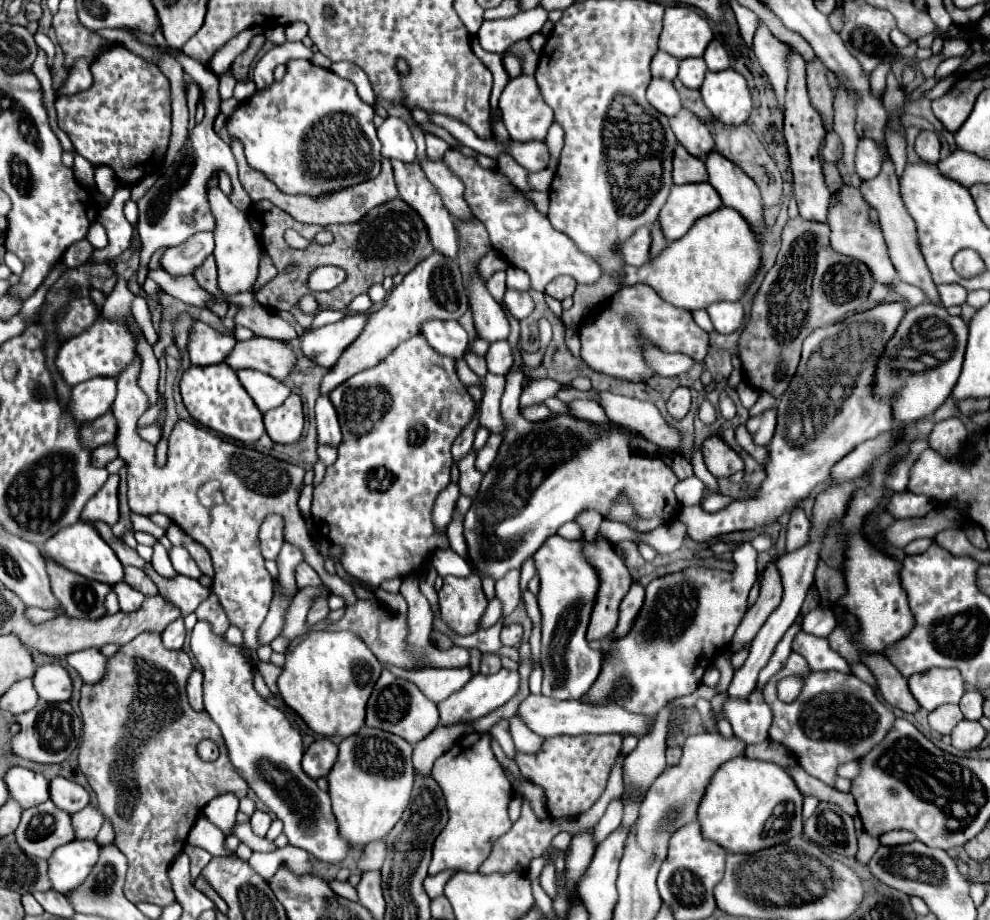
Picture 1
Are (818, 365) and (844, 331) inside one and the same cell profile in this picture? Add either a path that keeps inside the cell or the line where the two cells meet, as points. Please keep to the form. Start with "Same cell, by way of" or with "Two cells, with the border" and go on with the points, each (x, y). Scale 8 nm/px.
Same cell, by way of (831, 366)

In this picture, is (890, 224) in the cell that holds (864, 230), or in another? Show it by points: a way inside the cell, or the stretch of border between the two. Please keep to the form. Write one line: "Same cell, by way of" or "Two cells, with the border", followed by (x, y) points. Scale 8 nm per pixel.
Two cells, with the border (879, 225), (890, 259), (898, 272), (899, 280), (919, 287), (925, 296)

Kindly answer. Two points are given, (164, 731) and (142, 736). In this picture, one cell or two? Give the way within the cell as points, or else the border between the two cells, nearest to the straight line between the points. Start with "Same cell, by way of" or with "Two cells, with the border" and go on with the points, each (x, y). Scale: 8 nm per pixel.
Same cell, by way of (153, 734)

